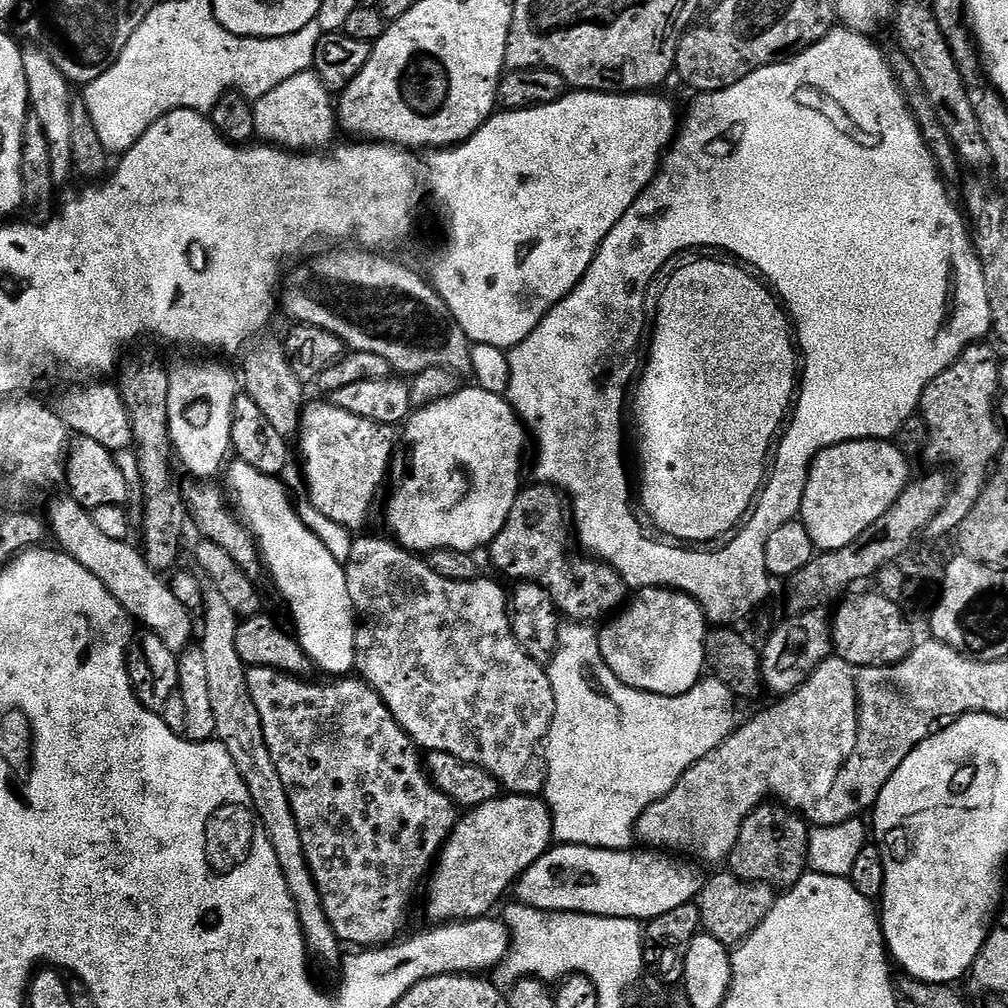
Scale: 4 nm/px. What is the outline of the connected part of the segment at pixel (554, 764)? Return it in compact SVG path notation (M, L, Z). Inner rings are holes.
M568 622L561 627L556 653L552 656L546 671L554 690L556 709L544 746L544 758L548 762L548 777L544 783L542 799L547 804L548 811L552 813L552 839L556 844L577 844L606 850L631 849L634 844L636 823L641 814L654 802L658 802L666 794L670 794L670 790L674 790L674 786L678 786L682 774L686 774L686 770L690 770L690 766L694 766L702 758L706 758L706 754L714 751L738 724L738 719L736 720L737 697L732 695L732 691L723 682L715 678L701 678L693 688L686 690L686 694L681 696L663 696L653 692L643 692L623 684L614 674L614 670L610 670L610 666L606 666L606 662L602 658L597 629L588 622Z

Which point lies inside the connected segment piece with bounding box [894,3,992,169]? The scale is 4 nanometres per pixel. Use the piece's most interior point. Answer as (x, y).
(921, 40)

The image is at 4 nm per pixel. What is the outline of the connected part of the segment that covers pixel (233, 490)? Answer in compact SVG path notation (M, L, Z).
M238 459L227 465L227 472L227 495L236 515L252 533L277 594L288 603L288 612L293 616L291 627L302 650L317 669L329 672L329 677L347 677L356 666L356 611L350 602L345 565L339 564L302 522L288 489L277 477L262 474Z

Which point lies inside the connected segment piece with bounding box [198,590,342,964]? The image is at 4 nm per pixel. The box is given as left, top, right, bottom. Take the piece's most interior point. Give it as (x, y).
(238, 727)

